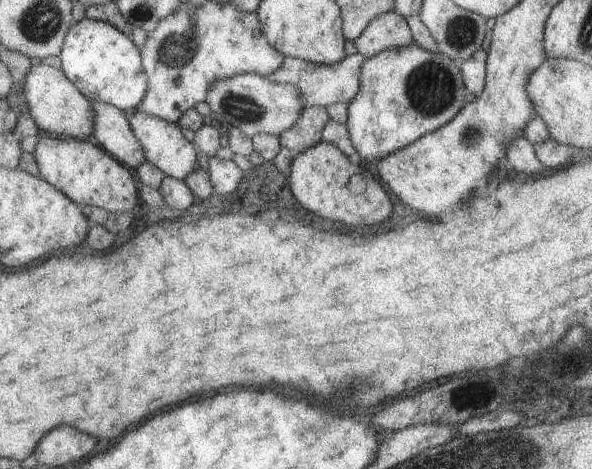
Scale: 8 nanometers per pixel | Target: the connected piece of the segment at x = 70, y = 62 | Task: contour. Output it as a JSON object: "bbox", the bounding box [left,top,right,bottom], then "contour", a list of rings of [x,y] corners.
{"bbox":[60,18,148,113],"contour":[[[83,18],[69,29],[63,43],[60,71],[77,85],[89,101],[113,105],[128,113],[145,99],[148,78],[143,69],[140,49],[123,31],[103,21]]]}

